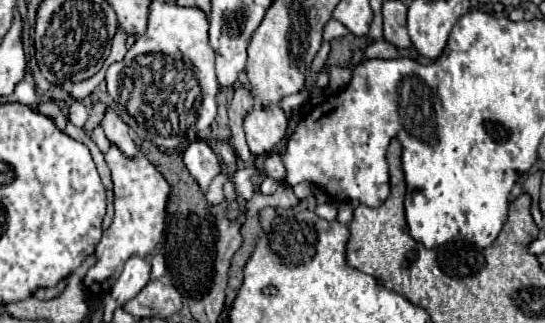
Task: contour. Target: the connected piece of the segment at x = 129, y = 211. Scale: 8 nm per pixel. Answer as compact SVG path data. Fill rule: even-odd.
M111 145L109 151L105 153L105 161L109 165L111 177L113 177L113 205L115 205L115 217L113 223L107 231L103 231L103 239L95 247L95 257L97 263L87 271L85 275L85 287L91 293L107 293L117 277L121 275L123 263L131 255L145 257L153 253L157 243L161 241L165 233L165 217L167 217L167 203L169 203L169 183L145 159L145 155L137 155L137 159L129 159L123 151L119 151L117 145Z

